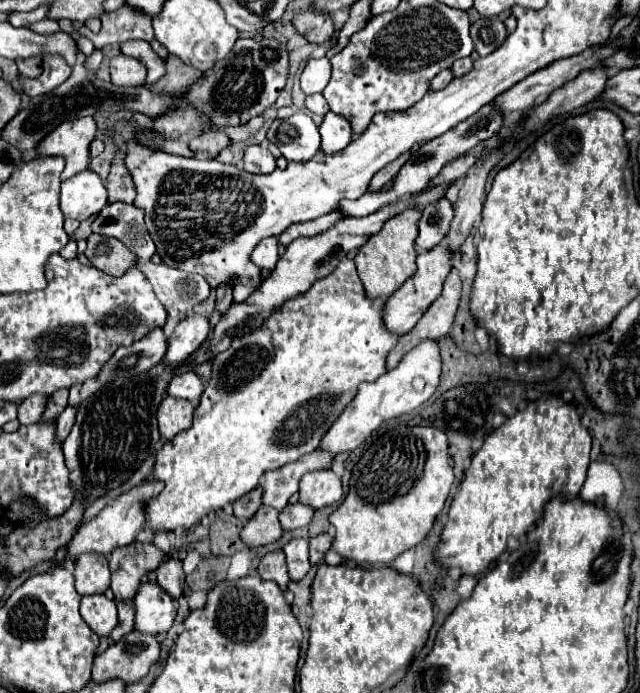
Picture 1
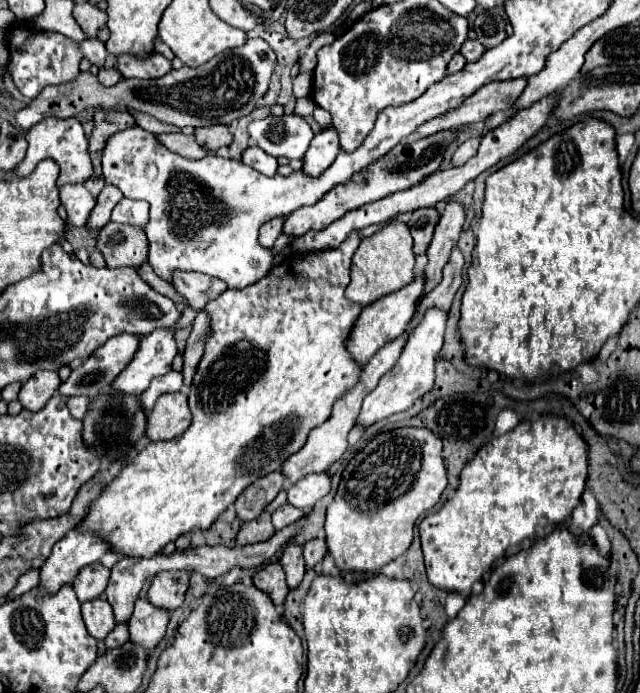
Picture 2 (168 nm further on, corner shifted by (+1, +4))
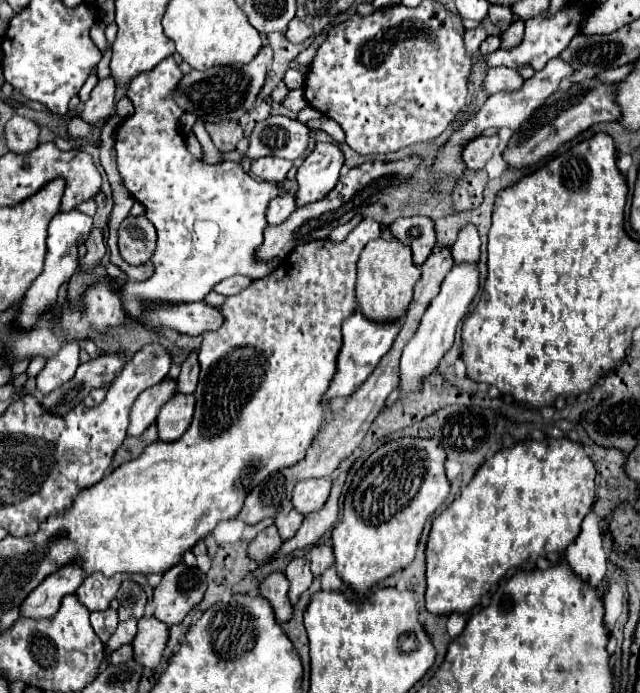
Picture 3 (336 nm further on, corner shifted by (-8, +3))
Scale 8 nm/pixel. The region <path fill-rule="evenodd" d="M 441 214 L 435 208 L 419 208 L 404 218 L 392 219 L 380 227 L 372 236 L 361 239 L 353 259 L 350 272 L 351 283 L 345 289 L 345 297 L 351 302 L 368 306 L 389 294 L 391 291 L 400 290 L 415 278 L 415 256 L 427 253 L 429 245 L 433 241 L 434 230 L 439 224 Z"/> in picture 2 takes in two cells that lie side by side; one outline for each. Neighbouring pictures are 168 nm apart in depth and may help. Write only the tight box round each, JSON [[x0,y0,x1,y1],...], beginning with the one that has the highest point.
[[404,208,441,255],[345,218,415,306]]

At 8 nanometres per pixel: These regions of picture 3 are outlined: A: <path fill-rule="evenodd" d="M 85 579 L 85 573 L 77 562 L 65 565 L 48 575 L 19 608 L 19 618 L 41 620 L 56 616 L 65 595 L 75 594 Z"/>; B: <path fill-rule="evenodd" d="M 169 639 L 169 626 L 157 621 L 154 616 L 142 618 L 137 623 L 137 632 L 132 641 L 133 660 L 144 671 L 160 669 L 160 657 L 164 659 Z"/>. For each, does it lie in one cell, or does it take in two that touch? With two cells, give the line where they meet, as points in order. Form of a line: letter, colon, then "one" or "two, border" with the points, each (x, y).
A: one
B: one

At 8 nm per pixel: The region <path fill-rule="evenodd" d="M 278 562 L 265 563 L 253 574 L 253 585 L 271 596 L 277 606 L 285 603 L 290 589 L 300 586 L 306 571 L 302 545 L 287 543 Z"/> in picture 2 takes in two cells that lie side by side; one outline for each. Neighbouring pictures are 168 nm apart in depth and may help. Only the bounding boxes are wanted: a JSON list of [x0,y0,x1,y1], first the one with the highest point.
[[278,543,306,589],[252,562,290,607]]

